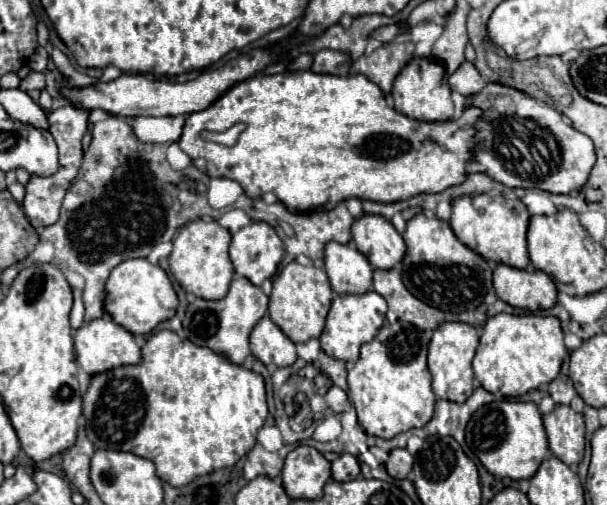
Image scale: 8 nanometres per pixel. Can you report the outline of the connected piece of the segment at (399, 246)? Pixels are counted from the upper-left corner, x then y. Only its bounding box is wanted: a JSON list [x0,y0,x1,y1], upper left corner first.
[352,215,406,269]

